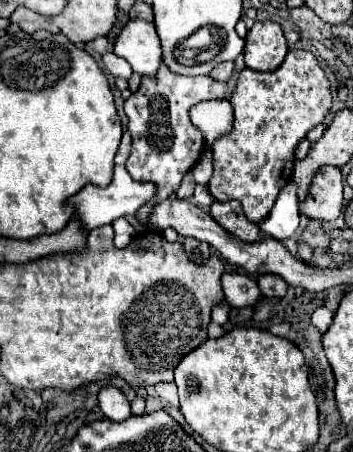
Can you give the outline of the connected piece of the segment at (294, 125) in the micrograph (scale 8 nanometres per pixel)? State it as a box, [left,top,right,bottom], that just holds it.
[207,51,331,221]

